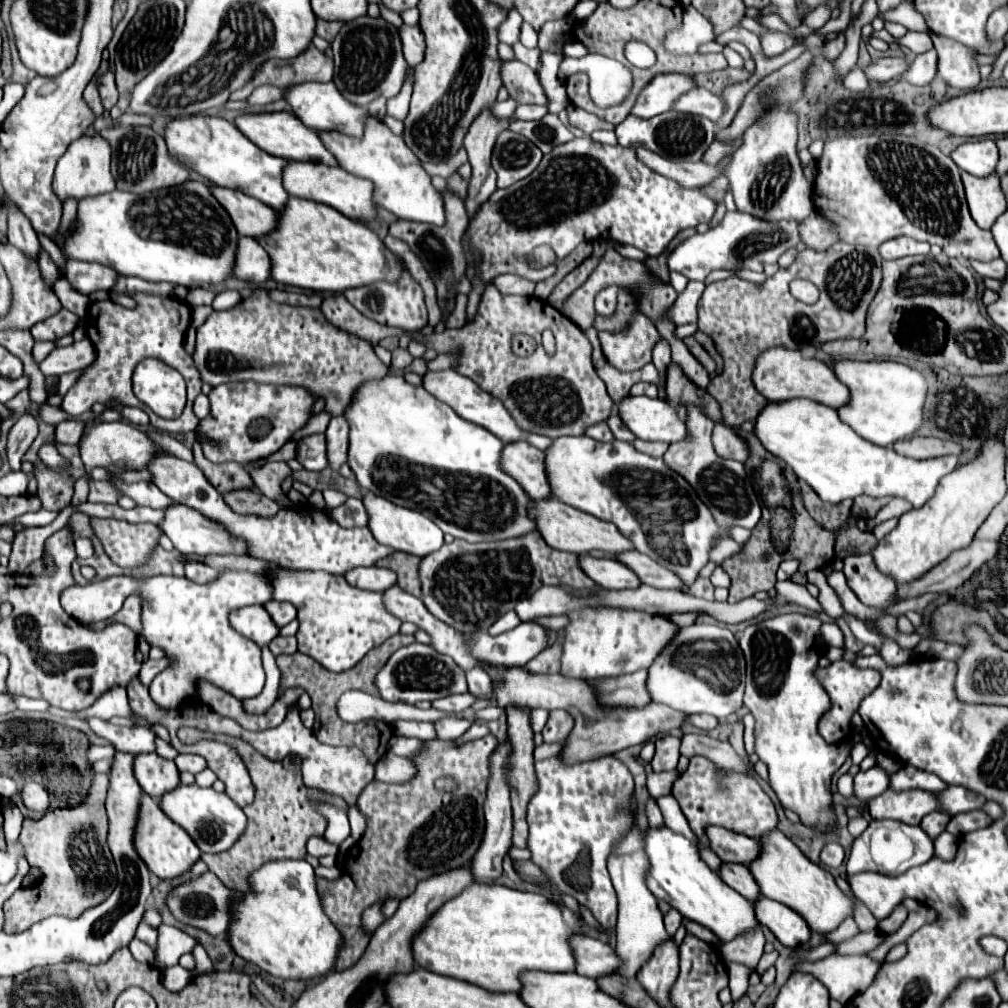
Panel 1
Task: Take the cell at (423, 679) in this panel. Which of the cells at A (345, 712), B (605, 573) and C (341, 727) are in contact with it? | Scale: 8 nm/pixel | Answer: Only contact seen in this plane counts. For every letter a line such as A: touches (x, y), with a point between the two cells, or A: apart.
A: touches (397, 701)
B: apart
C: touches (384, 665)

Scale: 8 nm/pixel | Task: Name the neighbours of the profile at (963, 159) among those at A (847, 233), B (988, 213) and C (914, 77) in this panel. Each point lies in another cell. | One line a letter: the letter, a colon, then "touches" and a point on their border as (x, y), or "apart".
A: touches (956, 164)
B: touches (977, 175)
C: apart

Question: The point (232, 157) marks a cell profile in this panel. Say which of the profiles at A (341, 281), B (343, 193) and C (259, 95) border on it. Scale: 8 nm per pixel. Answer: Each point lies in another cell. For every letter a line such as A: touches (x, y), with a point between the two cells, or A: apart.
A: touches (284, 205)
B: touches (282, 179)
C: apart

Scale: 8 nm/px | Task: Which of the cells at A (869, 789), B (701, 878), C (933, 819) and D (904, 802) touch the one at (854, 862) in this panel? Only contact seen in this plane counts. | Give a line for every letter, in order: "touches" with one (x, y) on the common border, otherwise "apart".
A: apart
B: apart
C: touches (925, 833)
D: touches (896, 821)

